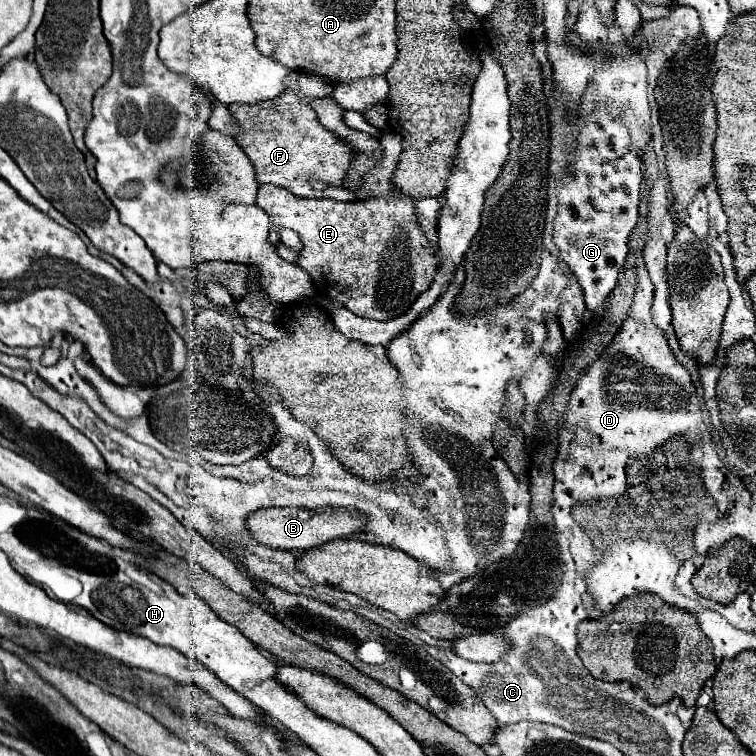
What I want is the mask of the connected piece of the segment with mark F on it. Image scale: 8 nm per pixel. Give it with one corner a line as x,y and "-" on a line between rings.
298,73
296,87
284,91
276,99
260,101
254,105
228,105
242,127
242,133
236,141
252,161
260,185
274,183
300,197
310,197
310,179
320,179
334,187
344,185
344,177
352,161
352,151
346,143
336,139
336,135
320,125
316,111
310,107
312,97
328,97
336,85
338,83
318,75

